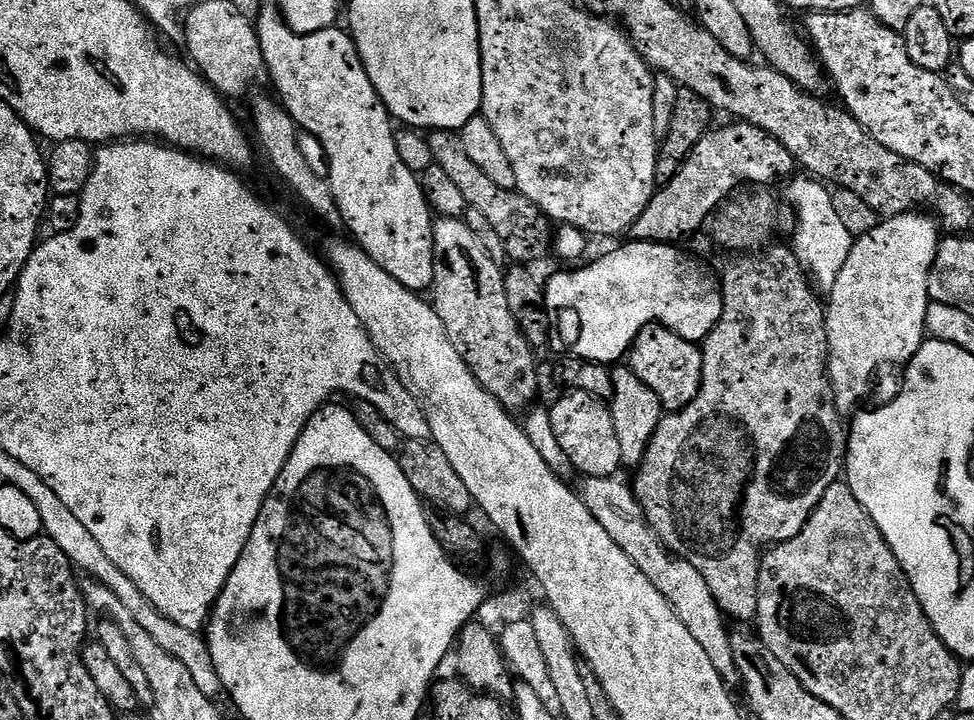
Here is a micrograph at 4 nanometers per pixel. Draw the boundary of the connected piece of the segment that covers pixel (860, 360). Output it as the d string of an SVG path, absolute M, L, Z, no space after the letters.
M906 212L903 216L890 216L876 223L880 224L855 237L850 258L846 258L846 266L842 266L838 282L834 282L832 291L826 296L824 317L828 339L828 376L832 379L836 406L844 414L861 407L860 399L867 394L872 384L872 375L883 364L907 365L912 353L917 352L926 339L924 323L930 303L928 275L934 255L933 221L927 215Z

